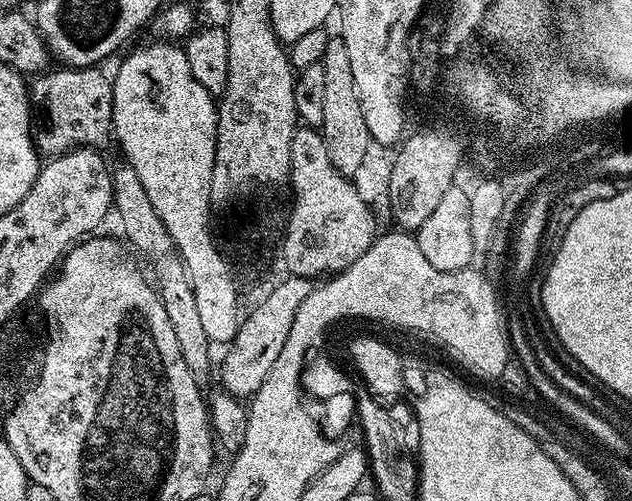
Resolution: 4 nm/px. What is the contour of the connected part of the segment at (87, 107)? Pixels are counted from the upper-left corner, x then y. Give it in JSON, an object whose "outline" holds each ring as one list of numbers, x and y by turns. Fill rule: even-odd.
{"outline":[[67,65,59,68,61,71,49,69,37,74,30,83,30,102,34,108,34,138,36,150,44,157,65,155,75,147,103,148,107,139,113,138,112,114,114,113,114,89,112,88,113,76,108,75,100,65,90,67,70,67]]}

